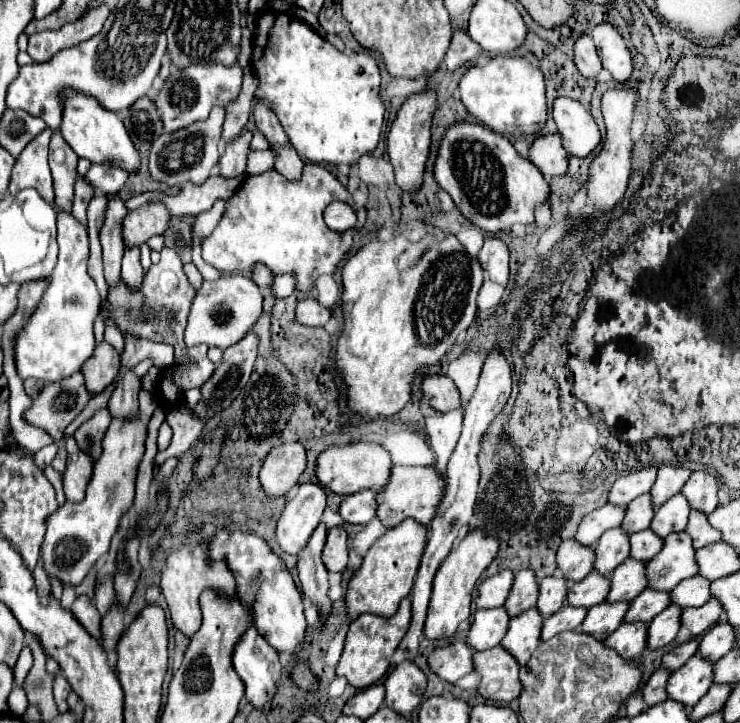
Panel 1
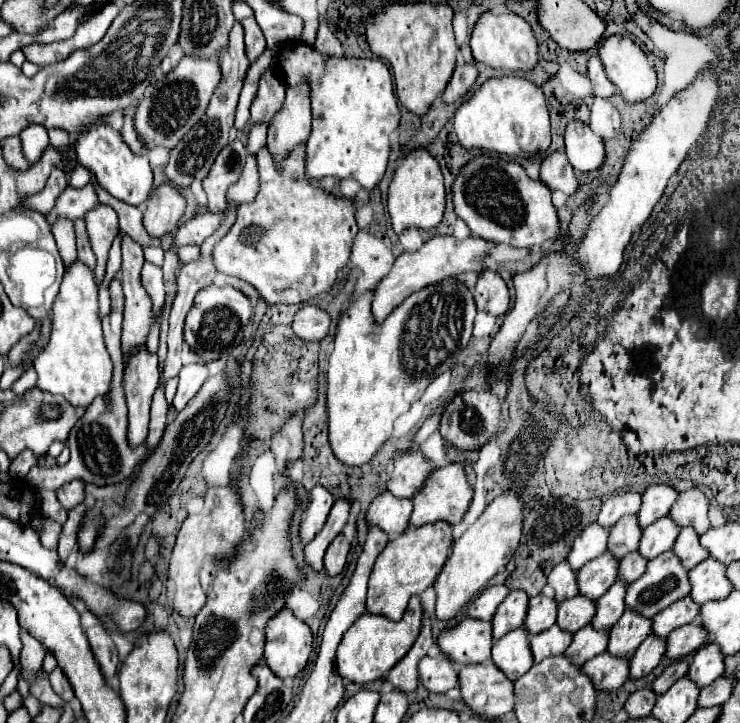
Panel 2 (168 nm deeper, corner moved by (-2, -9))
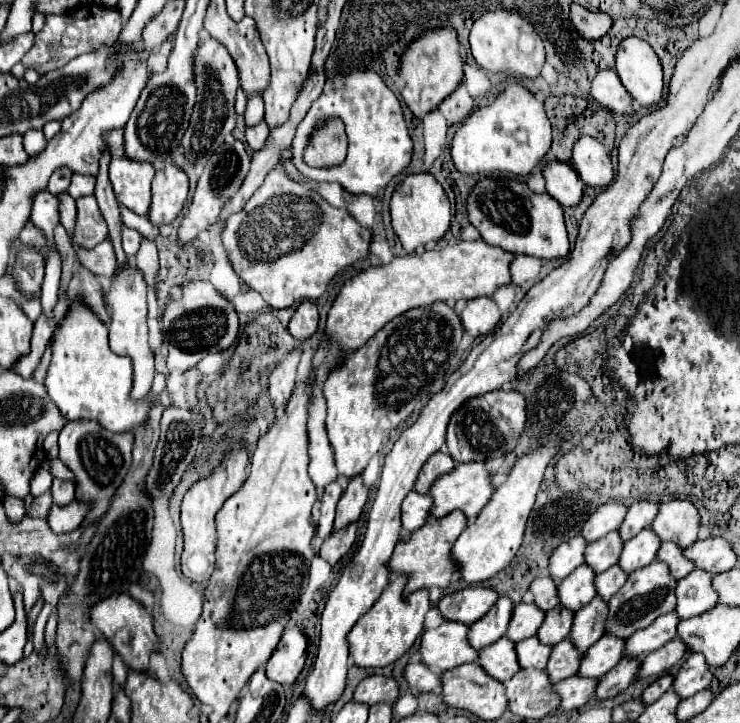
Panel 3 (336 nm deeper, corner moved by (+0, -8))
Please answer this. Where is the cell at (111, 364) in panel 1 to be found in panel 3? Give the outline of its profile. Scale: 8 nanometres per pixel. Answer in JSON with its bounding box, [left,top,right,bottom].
[60,421,134,521]

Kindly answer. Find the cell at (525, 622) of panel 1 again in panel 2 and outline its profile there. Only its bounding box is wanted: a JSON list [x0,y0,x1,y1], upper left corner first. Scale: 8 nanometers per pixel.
[492,628,534,680]

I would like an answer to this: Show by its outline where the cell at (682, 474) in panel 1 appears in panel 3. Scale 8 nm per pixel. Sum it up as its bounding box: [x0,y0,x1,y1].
[618,499,660,541]

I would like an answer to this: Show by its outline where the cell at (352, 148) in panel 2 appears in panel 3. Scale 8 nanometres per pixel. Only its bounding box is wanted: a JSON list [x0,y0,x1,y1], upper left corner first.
[292,71,412,197]

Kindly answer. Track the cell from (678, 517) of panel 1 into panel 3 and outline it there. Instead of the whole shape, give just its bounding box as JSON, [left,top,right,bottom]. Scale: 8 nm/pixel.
[618,529,662,573]

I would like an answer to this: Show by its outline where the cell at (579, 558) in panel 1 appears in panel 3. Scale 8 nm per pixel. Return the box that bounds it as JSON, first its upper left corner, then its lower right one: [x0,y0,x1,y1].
[530,575,558,611]

